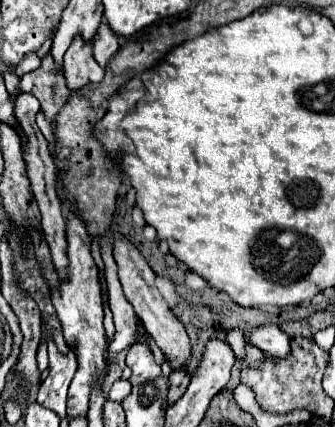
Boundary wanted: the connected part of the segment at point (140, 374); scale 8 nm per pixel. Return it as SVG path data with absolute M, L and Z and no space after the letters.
M143 344L131 346L131 350L126 355L126 365L131 369L129 381L133 381L134 386L157 378L161 374L161 366L155 362L151 350Z

